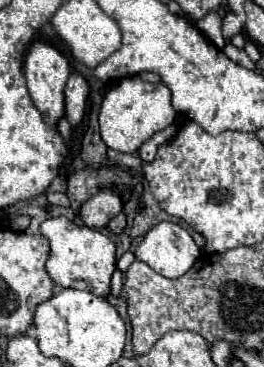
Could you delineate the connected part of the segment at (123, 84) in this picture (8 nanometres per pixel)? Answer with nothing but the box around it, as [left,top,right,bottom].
[98,76,176,152]

